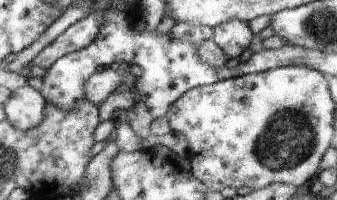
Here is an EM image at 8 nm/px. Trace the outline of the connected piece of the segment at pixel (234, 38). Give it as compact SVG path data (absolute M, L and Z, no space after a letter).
M230 19L213 28L213 41L226 53L229 63L236 63L244 50L251 45L253 32L246 21Z

